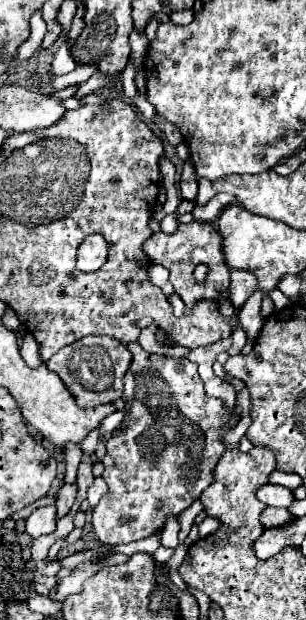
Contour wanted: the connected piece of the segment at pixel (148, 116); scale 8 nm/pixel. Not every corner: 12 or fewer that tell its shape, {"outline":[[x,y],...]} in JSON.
{"outline":[[144,94],[134,98],[134,104],[144,122],[152,122],[156,108]]}

